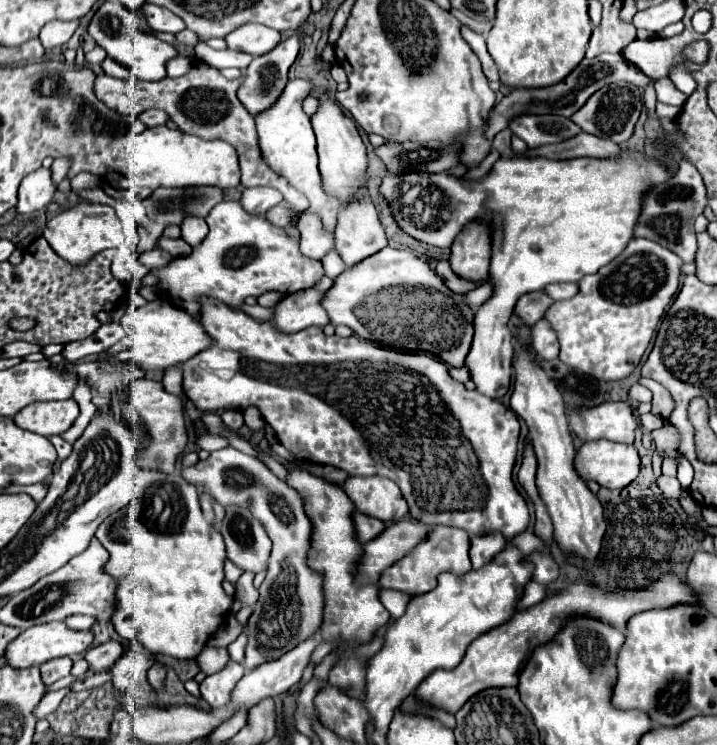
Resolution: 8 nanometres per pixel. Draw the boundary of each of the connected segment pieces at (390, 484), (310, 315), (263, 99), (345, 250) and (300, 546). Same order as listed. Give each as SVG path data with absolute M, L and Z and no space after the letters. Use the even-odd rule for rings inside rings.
M348 477L342 489L354 503L356 511L376 517L384 523L400 521L408 513L408 505L398 485L386 477Z
M304 289L298 293L286 295L272 311L270 325L282 333L296 333L306 327L328 323L328 315L320 305L322 293L316 289Z
M296 29L296 33L292 37L288 37L286 41L280 41L270 53L262 55L262 57L256 57L248 69L246 69L246 79L244 83L240 85L238 89L238 99L242 101L242 105L252 113L256 115L258 111L270 107L270 103L274 103L274 99L278 99L278 95L282 93L282 89L286 87L288 83L288 69L290 65L294 63L298 51L300 51L300 43L302 43L302 37L300 37L300 29Z
M360 191L350 203L338 211L336 225L336 251L348 267L366 259L388 245L384 229L368 191Z
M232 447L212 451L206 461L182 469L182 477L204 487L204 493L220 505L248 507L254 517L262 521L274 547L268 561L268 575L260 585L260 597L246 623L246 657L244 667L256 669L266 661L280 659L286 651L312 635L324 611L324 581L314 569L308 567L308 553L312 549L312 521L304 511L302 495L286 481L278 479L260 459L244 455Z

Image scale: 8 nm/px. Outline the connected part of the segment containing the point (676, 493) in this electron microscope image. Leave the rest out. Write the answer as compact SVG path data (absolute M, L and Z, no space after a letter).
M660 477L658 481L658 487L662 489L662 493L664 493L664 497L668 497L668 499L680 499L680 497L684 497L684 495L688 495L688 491L678 483L678 479L674 479L674 477Z

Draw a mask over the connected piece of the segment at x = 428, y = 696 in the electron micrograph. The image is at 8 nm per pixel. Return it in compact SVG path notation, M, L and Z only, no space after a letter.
M664 575L658 583L652 583L646 587L646 591L622 591L622 593L606 593L594 587L588 587L584 581L574 583L566 591L560 591L556 595L546 597L534 607L516 611L510 621L504 625L498 625L496 629L490 629L482 637L476 637L462 657L462 663L454 669L438 669L432 675L428 675L420 687L416 689L416 699L422 703L428 703L436 709L444 709L448 713L458 711L466 699L476 695L482 689L488 687L516 687L518 685L518 671L522 663L528 659L530 651L538 643L548 643L554 633L562 627L564 619L572 613L582 613L590 617L598 617L602 621L610 621L614 627L624 629L628 619L640 611L654 609L654 607L672 607L674 603L694 603L696 597L690 591L690 587L680 581L676 575Z

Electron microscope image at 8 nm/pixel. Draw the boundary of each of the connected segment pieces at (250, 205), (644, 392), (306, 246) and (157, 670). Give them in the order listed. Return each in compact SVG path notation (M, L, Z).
M268 187L244 189L244 193L240 197L240 205L252 215L264 215L268 209L272 209L280 201L282 201L282 193L268 189Z
M634 383L632 387L630 387L630 399L634 401L634 403L638 403L638 401L652 401L652 393L650 393L650 389L646 389L646 387L642 387L640 383Z
M300 215L298 229L302 233L302 237L300 237L300 251L306 257L310 257L310 259L322 259L330 249L334 249L334 237L328 231L324 231L322 221L316 215Z
M156 661L156 663L150 667L150 671L148 671L148 681L150 681L150 685L152 685L154 689L160 689L164 677L166 677L166 669L164 669L162 663Z

